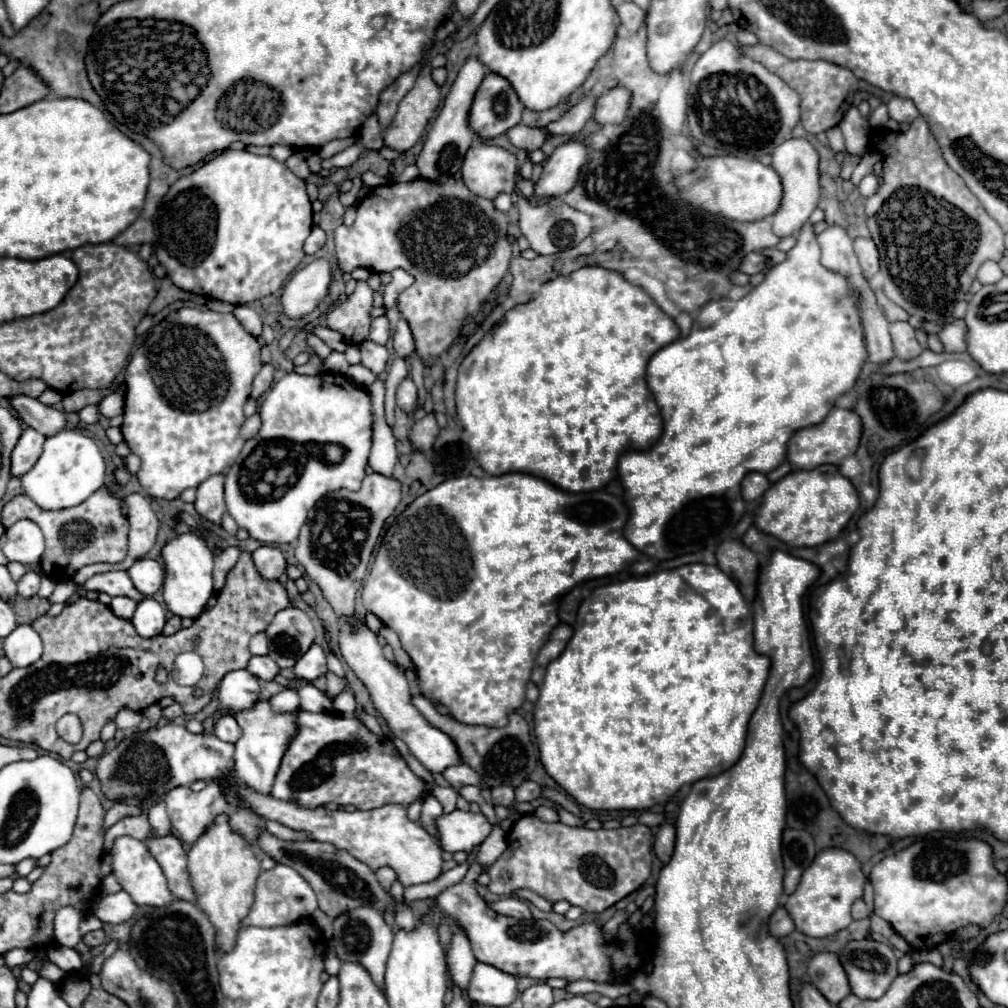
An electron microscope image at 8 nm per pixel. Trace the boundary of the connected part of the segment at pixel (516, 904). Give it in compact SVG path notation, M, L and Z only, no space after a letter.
M502 898L500 902L494 902L492 908L498 912L498 914L504 914L504 916L514 916L514 918L532 918L532 912L528 908L526 902L518 900L518 898Z

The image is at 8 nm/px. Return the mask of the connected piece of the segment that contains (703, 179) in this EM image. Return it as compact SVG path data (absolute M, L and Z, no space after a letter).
M696 156L694 170L674 174L672 182L686 206L736 222L764 220L778 210L782 198L780 178L772 166L740 156Z

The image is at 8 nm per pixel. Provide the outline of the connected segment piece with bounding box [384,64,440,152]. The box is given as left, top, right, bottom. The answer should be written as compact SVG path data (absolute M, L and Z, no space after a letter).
M430 64L422 68L414 88L398 104L398 112L392 124L384 130L384 144L396 152L406 152L420 140L440 102L440 90L430 78L430 70Z

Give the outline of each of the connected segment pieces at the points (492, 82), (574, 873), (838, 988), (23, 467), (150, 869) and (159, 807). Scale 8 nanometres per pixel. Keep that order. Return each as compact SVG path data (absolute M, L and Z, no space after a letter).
M486 74L476 90L468 124L480 138L496 138L520 124L522 102L510 82L498 74Z
M528 814L528 816L520 816L520 820L514 822L514 826L508 834L508 840L518 842L520 844L518 850L516 852L506 850L486 870L490 874L488 888L494 894L510 896L516 888L528 888L552 904L556 900L568 900L572 906L580 906L584 912L600 914L606 908L614 906L618 900L632 894L636 888L640 888L646 882L646 878L650 876L650 858L646 860L646 856L650 854L650 848L642 846L642 842L652 840L652 830L644 824L636 824L630 828L618 828L618 830L602 830L602 828L586 830L586 828L572 828L562 822L554 822L554 824L540 822L536 816Z
M818 952L808 962L808 982L814 984L828 1002L838 1004L850 994L846 970L836 952Z
M26 428L22 432L22 436L12 452L12 476L22 476L36 464L36 460L42 454L44 442L46 442L46 436L32 428Z
M120 836L114 840L114 846L110 850L112 856L112 874L116 876L118 884L122 886L124 892L130 894L130 898L142 906L166 906L168 902L172 902L172 894L166 886L166 876L160 870L158 862L148 854L148 850L144 850L144 844L136 838L130 836Z
M158 800L156 804L150 806L148 818L150 818L152 828L160 830L160 836L171 833L171 829L166 829L166 804L164 804L164 800Z

